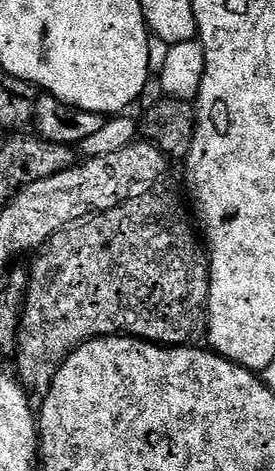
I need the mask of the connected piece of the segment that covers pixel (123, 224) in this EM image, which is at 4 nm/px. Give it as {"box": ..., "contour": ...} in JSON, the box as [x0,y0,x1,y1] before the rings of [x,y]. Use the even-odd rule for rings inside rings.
{"box":[17,188,211,412],"contour":[[[163,188],[154,189],[149,191],[145,196],[137,196],[133,200],[129,200],[125,204],[121,204],[117,208],[112,210],[106,210],[103,214],[94,215],[82,222],[76,222],[73,226],[67,226],[63,230],[58,230],[54,236],[47,241],[47,245],[42,247],[34,255],[35,264],[29,268],[29,281],[27,284],[27,298],[23,301],[23,321],[21,323],[21,333],[17,338],[17,351],[19,350],[19,370],[17,369],[17,377],[20,382],[22,382],[23,387],[27,390],[27,396],[31,400],[31,406],[37,412],[43,407],[43,401],[45,396],[49,396],[49,388],[51,387],[51,382],[57,376],[57,372],[61,368],[61,364],[68,356],[73,353],[73,351],[80,346],[83,342],[88,342],[91,338],[110,338],[112,336],[130,336],[133,338],[142,338],[145,342],[153,342],[160,346],[189,346],[198,343],[198,338],[202,339],[207,333],[207,301],[209,300],[209,288],[211,287],[211,263],[209,261],[208,251],[205,249],[204,243],[201,241],[200,235],[197,233],[196,223],[193,221],[192,215],[188,210],[183,207],[183,202],[175,194],[166,194]]]}

